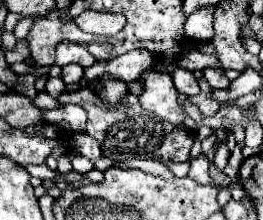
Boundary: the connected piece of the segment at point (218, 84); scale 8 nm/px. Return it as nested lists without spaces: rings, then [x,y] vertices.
[[[203,68],[203,76],[211,88],[225,88],[225,84],[229,84],[221,68]]]

